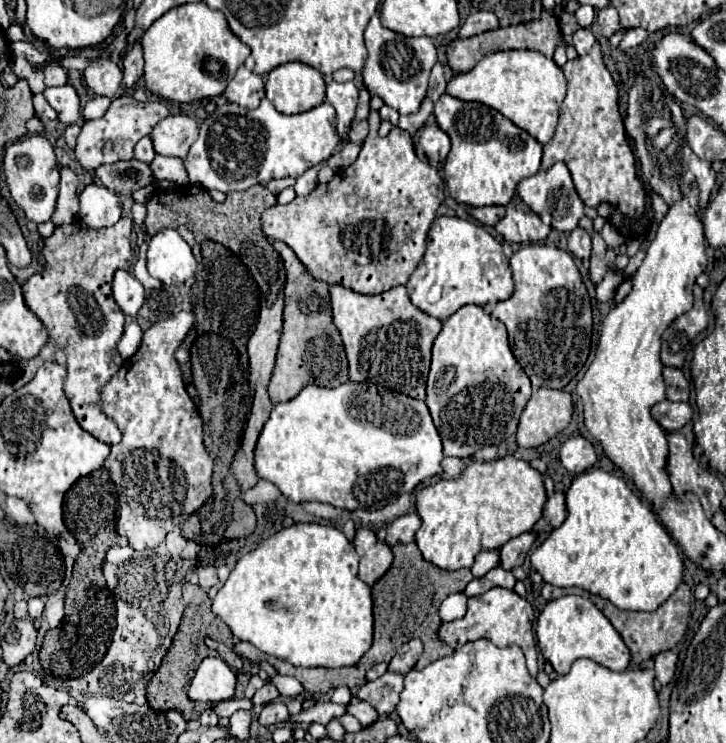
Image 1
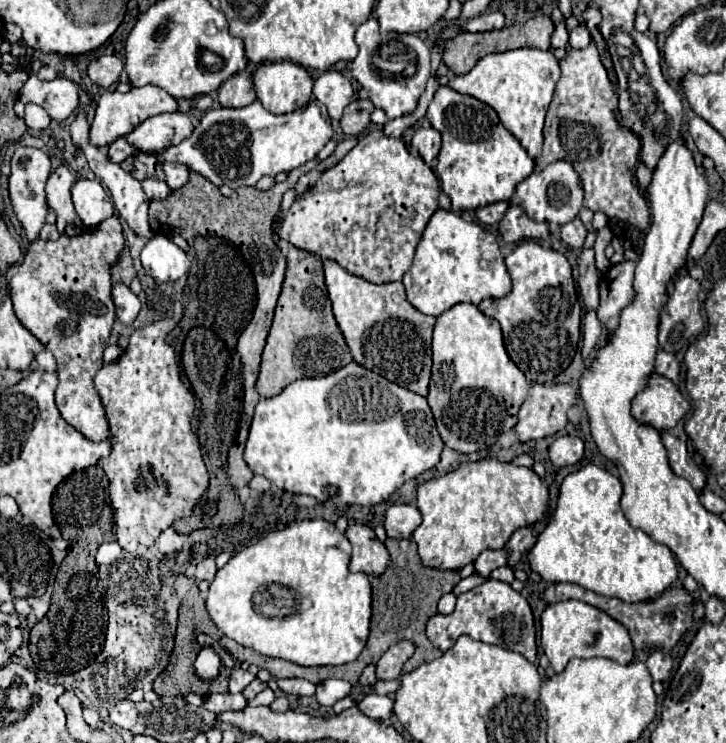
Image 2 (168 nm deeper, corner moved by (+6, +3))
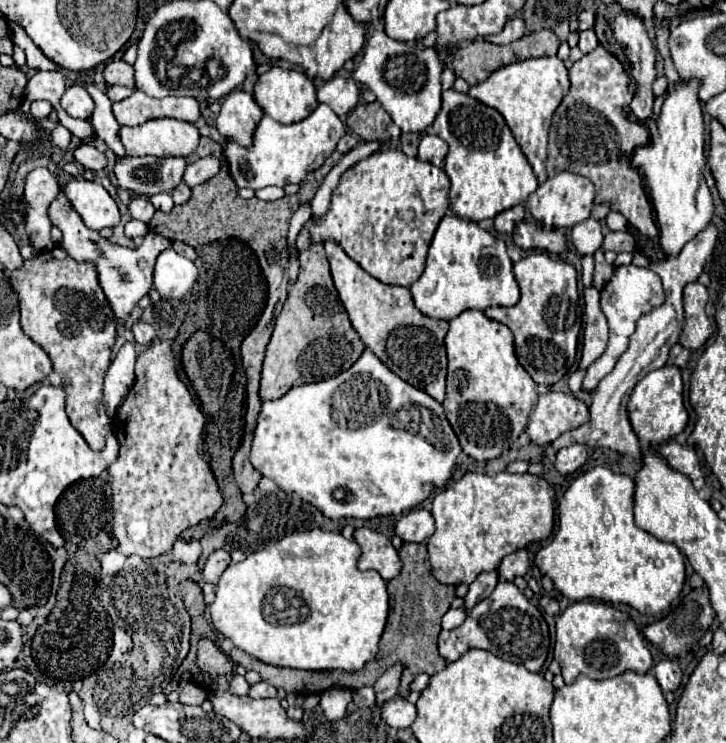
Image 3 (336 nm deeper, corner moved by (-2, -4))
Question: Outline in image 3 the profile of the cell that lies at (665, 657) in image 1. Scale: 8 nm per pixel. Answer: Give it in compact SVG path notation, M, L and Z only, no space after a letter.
M669 659L659 661L653 667L653 673L655 673L655 677L657 677L657 681L659 681L659 685L661 685L663 691L675 691L681 685L683 673L681 673L679 665L673 663L673 661L669 661Z

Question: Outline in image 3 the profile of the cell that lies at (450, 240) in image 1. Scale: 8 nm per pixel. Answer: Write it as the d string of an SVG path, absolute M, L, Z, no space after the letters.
M445 215L441 219L429 247L425 271L409 291L415 307L423 315L445 321L451 321L467 309L485 311L493 305L513 307L519 301L519 285L503 239L493 237L475 221L467 221L457 215Z

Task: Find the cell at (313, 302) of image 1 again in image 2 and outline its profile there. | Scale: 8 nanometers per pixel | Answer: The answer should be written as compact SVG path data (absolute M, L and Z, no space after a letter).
M279 240L277 244L283 256L287 258L287 274L275 308L275 318L267 336L267 344L263 350L263 360L257 380L257 392L263 398L277 396L287 384L299 378L325 376L333 370L343 368L353 360L345 344L343 332L339 330L331 312L331 300L323 280L321 258L307 250L295 248L285 240Z

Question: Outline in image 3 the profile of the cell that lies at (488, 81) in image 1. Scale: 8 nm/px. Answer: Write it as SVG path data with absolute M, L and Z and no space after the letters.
M539 57L539 59L517 61L493 71L483 83L473 85L469 89L469 95L497 109L505 117L515 141L519 143L521 151L531 163L539 183L543 183L547 179L545 159L547 159L547 133L551 127L551 117L559 107L559 103L563 101L563 97L567 95L567 91L569 91L569 77L563 61L559 57Z

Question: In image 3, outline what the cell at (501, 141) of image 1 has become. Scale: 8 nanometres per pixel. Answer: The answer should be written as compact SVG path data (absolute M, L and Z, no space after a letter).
M447 89L443 91L443 105L431 127L449 145L445 173L451 179L449 199L455 215L469 221L493 219L505 209L525 203L537 189L539 183L531 165L513 139L505 119L493 107L455 89Z

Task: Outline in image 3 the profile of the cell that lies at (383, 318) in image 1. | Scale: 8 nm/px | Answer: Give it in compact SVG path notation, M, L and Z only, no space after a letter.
M333 241L325 243L325 251L331 265L335 287L339 291L339 299L363 345L369 347L377 355L377 359L403 381L429 393L435 401L441 403L445 399L447 369L443 339L449 323L423 315L413 305L413 297L407 287L385 285L377 281L375 277L365 273L353 259L349 259L345 251L337 247Z

